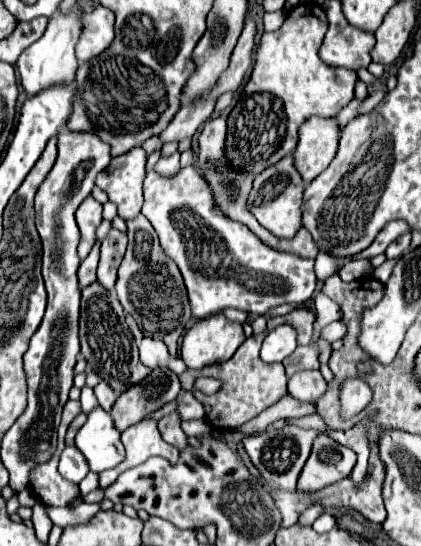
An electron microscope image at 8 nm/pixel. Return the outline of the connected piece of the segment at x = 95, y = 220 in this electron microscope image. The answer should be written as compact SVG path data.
M89 196L83 200L83 204L77 208L75 218L77 218L77 226L81 230L81 242L79 242L79 258L85 260L85 256L91 252L93 244L95 244L95 230L101 224L101 204Z

